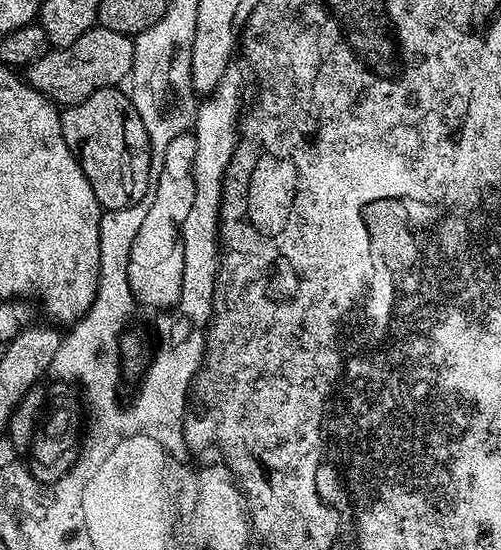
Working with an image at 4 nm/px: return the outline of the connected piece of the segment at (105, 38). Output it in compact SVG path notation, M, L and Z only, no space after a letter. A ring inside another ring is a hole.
M96 27L85 31L85 35L71 45L48 48L35 62L26 66L25 80L56 105L70 107L89 99L93 91L122 86L130 78L134 65L134 40L126 33Z

